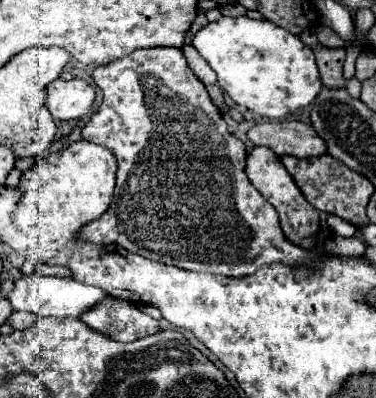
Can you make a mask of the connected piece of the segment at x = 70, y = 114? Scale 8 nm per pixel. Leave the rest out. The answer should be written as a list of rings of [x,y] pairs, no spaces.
[[[54,80],[46,94],[46,104],[56,120],[78,120],[92,112],[94,88],[84,80]]]

